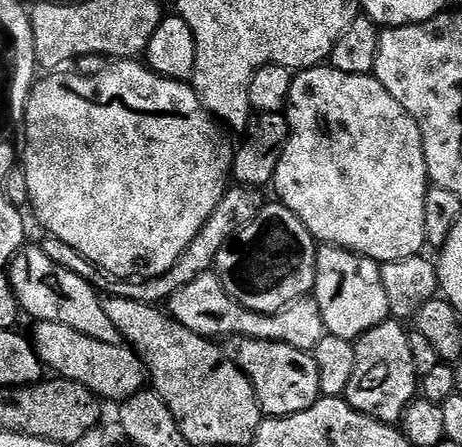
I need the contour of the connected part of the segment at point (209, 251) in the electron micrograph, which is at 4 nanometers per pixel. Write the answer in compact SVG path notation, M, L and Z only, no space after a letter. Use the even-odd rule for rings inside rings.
M233 184L218 203L218 207L214 207L210 219L206 219L202 231L198 231L198 235L194 235L190 247L186 247L186 251L182 251L178 263L174 263L174 267L170 267L170 271L157 277L143 279L113 277L110 271L90 263L90 259L86 259L86 255L74 251L74 247L70 247L70 243L62 243L62 239L51 235L45 236L43 238L45 241L41 240L39 246L42 251L46 251L48 258L54 259L54 263L58 263L58 267L66 267L66 271L74 271L74 275L86 279L86 283L90 283L101 294L122 299L134 299L147 305L159 306L161 303L167 302L168 298L182 287L186 287L186 283L194 283L194 279L198 279L198 275L213 272L218 259L218 251L222 251L222 247L226 247L237 233L241 233L255 219L258 211L264 209L266 198L260 193L263 192L259 188Z

